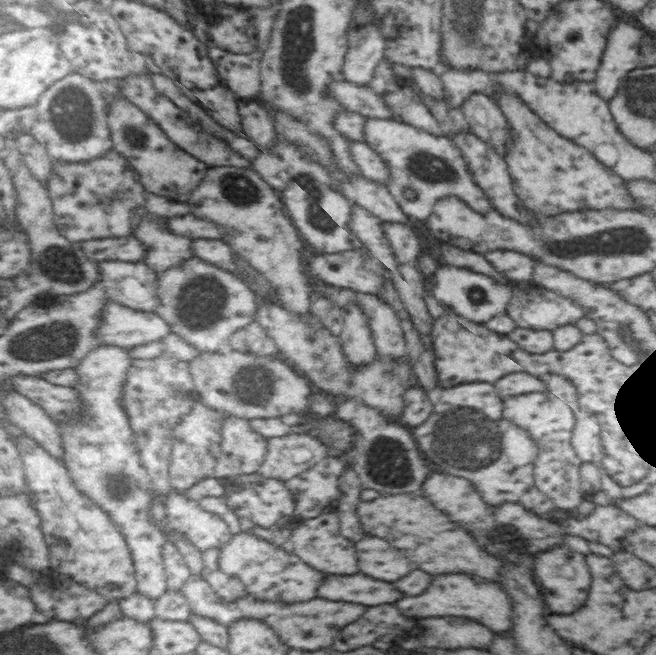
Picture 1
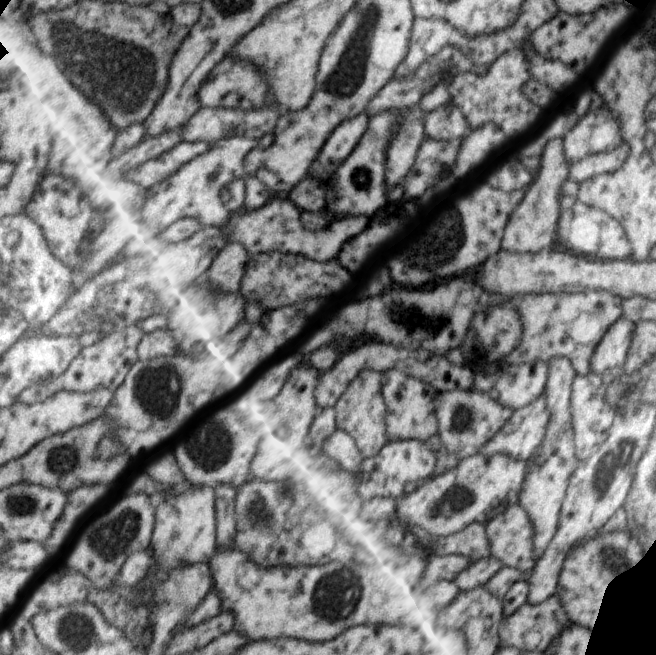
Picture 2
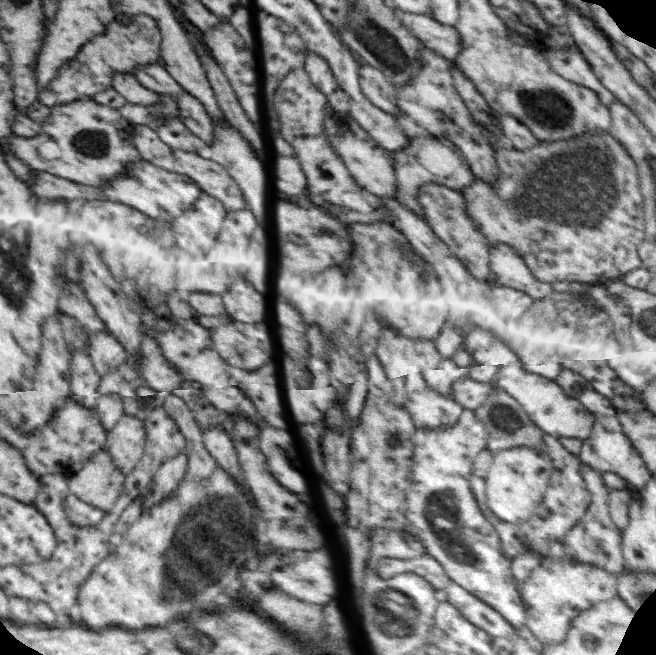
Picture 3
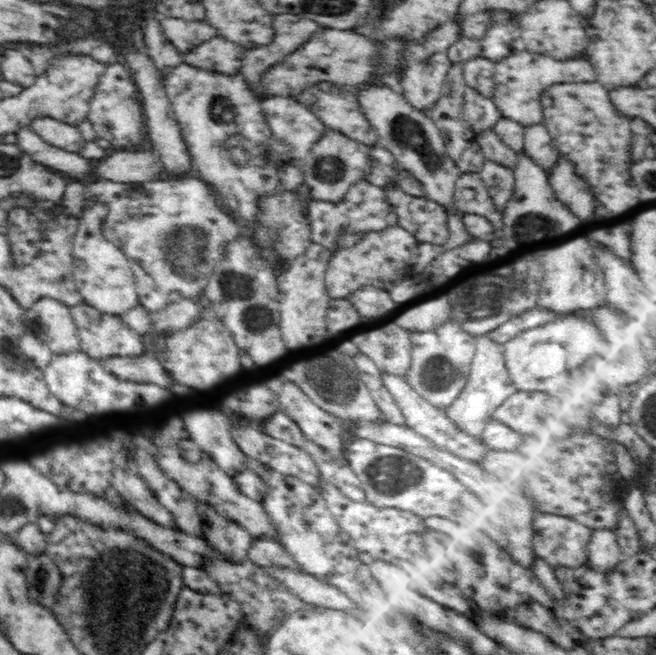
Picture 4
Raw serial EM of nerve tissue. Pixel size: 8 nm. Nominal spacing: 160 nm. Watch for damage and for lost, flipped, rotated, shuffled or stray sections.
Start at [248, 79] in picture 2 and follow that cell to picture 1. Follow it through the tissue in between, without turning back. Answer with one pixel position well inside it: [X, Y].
[486, 119]

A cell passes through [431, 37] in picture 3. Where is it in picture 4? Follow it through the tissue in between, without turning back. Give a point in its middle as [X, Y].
[392, 640]

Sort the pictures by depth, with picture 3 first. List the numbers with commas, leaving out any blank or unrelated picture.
3, 4, 2, 1

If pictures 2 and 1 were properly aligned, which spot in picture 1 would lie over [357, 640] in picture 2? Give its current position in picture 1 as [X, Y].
[89, 528]

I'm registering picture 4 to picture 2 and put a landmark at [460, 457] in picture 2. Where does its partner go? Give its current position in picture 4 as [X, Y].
[367, 148]

